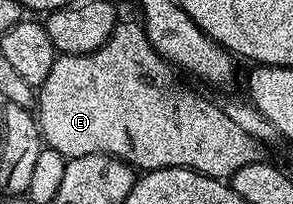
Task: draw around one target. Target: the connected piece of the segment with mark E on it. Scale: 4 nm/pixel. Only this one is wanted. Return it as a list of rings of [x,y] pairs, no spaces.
[[[128,20],[125,24],[124,21],[117,23],[112,37],[101,48],[94,50],[90,54],[57,55],[54,66],[50,66],[50,74],[46,74],[46,82],[39,85],[38,88],[38,109],[40,108],[40,112],[38,111],[38,123],[43,143],[49,148],[58,150],[58,154],[62,154],[68,160],[82,158],[86,154],[102,154],[103,156],[113,156],[116,160],[122,160],[125,164],[132,165],[133,169],[139,170],[141,173],[162,170],[163,168],[189,168],[195,172],[201,172],[203,176],[209,176],[215,180],[223,180],[225,182],[231,181],[232,176],[238,170],[242,170],[242,166],[250,166],[250,162],[264,160],[266,156],[264,154],[264,151],[266,151],[265,145],[260,143],[258,138],[252,138],[241,127],[237,127],[233,119],[229,119],[223,113],[221,105],[217,101],[207,100],[206,97],[199,96],[194,89],[187,88],[176,77],[178,75],[177,69],[151,46],[151,42],[144,32],[143,23],[136,20],[135,22]]]

